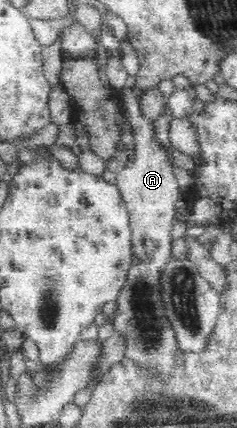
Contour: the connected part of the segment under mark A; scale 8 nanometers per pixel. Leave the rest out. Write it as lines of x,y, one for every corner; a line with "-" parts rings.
133,88
125,91
122,104
133,129
133,156
116,173
116,179
129,210
133,260
125,288
117,300
117,316
112,316
114,332
123,333
127,339
126,357
148,364
149,368
157,368
157,371
166,375
174,366
175,336
165,316
158,284
160,270
172,258
173,238
170,232
176,219
175,204
181,190
173,171
172,154
157,139
154,120
145,117
139,109
139,98

